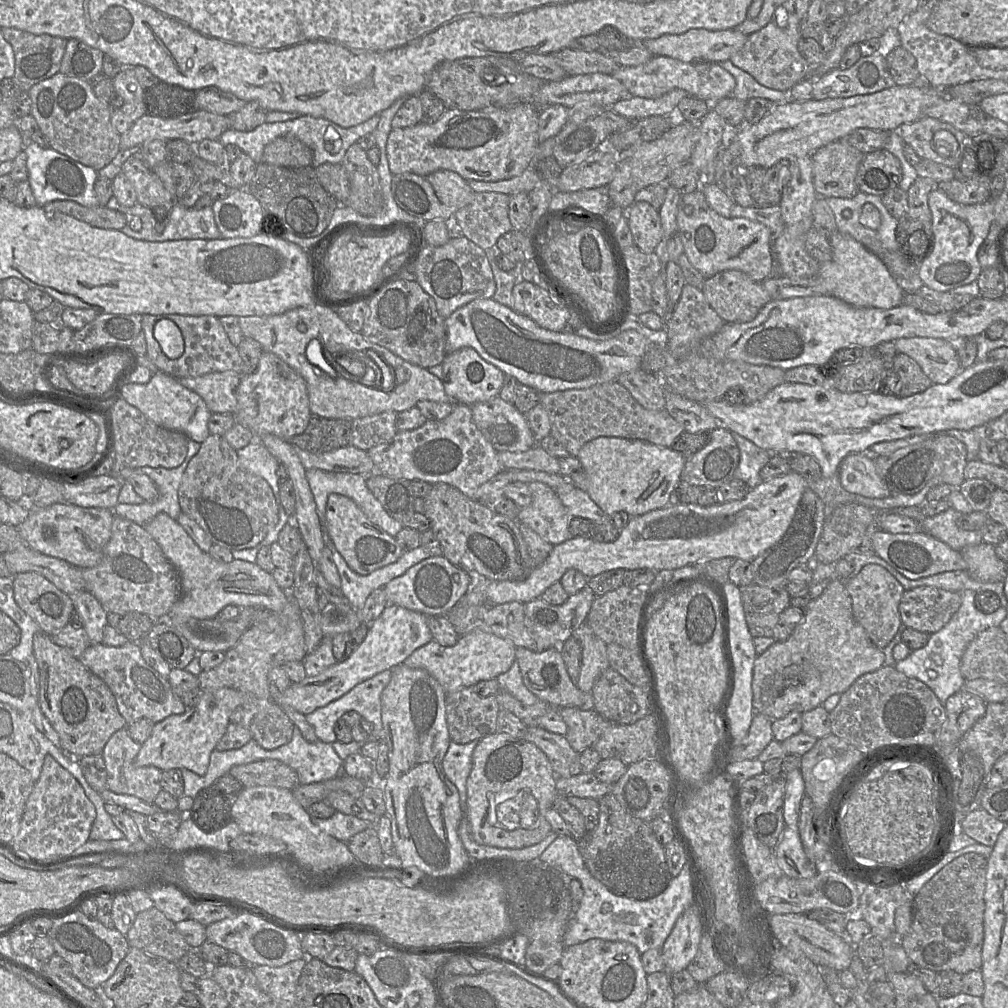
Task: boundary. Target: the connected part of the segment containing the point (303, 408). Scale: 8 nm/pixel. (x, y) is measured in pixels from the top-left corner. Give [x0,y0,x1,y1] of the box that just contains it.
[236,351,312,441]

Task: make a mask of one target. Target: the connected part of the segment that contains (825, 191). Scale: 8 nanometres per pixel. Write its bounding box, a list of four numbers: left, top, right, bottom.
[812,139,864,198]

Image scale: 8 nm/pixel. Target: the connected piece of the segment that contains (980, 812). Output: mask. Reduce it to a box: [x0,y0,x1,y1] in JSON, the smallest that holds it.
[962,807,1006,847]

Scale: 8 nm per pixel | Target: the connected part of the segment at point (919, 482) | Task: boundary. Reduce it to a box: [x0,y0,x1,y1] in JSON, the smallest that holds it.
[872,433,969,494]

